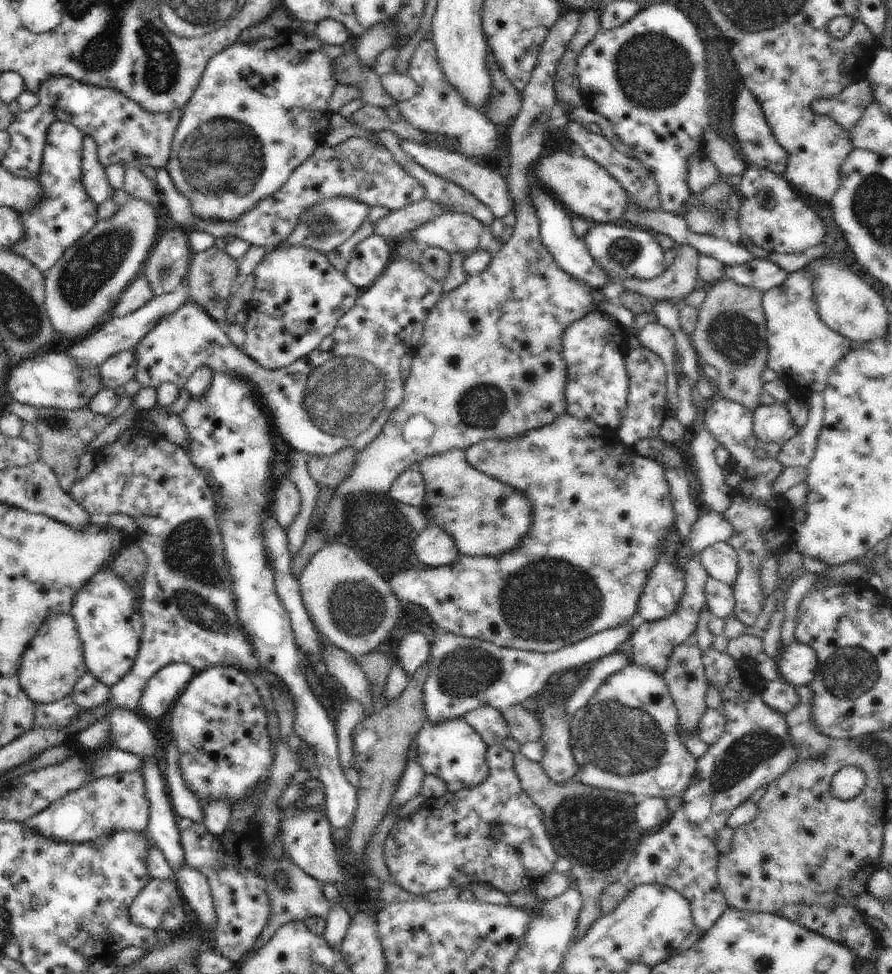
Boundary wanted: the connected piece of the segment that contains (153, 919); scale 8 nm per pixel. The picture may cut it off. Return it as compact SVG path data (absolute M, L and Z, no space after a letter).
M151 879L130 906L130 918L134 924L157 931L166 910L177 903L183 899L174 881Z

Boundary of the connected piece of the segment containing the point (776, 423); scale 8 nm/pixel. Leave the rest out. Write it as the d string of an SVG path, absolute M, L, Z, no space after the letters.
M785 404L760 405L753 414L753 430L761 444L775 442L782 446L798 434L798 428L794 426Z

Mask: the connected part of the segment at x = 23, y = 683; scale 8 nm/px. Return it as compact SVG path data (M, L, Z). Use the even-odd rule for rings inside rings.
M64 612L48 616L34 634L34 640L30 640L20 660L18 680L23 693L35 704L58 702L71 694L80 676L87 672L83 651L84 646L80 641L74 618Z

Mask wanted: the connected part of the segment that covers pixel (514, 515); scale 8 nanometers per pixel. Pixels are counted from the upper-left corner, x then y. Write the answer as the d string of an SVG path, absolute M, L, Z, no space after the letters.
M450 450L424 458L418 468L424 482L426 482L426 502L422 504L424 515L430 524L444 528L454 542L460 555L470 556L500 556L504 552L512 552L522 545L522 540L530 532L532 526L532 504L528 496L520 490L515 490L512 486L479 472L468 464L464 450Z

